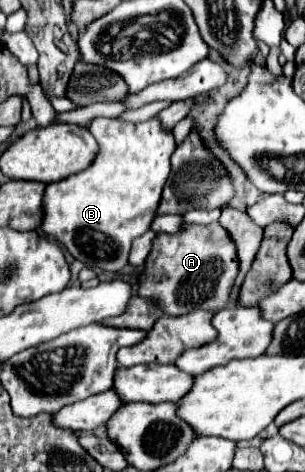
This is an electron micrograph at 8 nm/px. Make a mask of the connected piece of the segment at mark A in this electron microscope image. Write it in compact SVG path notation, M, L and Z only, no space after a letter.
M220 223L182 225L176 233L158 233L154 237L144 271L138 275L138 295L158 301L166 315L186 315L196 309L216 313L226 309L236 275L234 243Z

